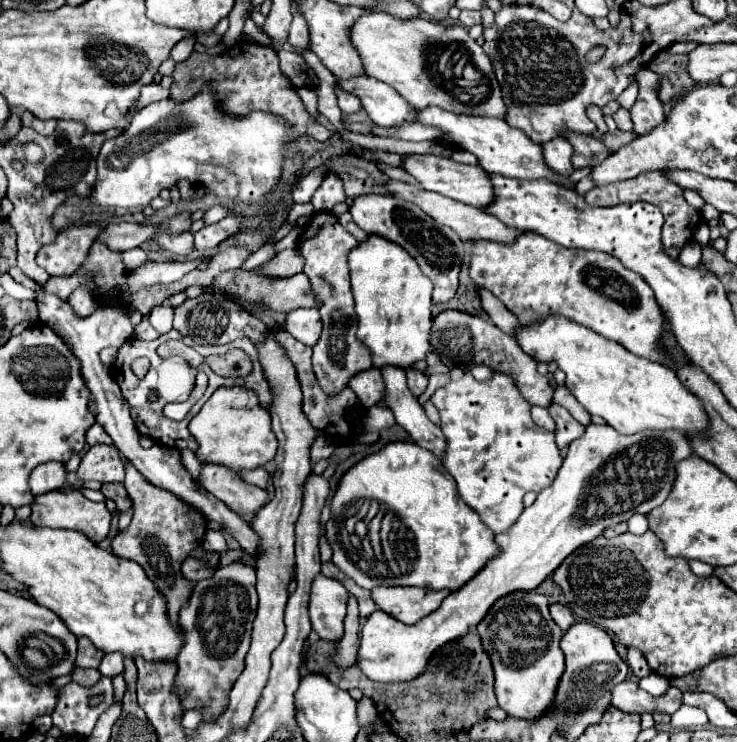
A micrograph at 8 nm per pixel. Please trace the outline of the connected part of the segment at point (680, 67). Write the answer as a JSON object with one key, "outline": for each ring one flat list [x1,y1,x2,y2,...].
{"outline":[[668,52,656,54,656,58,648,64,650,70,662,74,662,88,660,88,662,102,672,102,680,94,686,94,688,90,698,86,696,82,692,82,692,78,688,78,684,66,686,66,684,56,674,56]]}

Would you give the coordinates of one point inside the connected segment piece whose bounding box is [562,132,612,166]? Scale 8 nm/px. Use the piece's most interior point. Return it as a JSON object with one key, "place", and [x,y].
{"place":[587,150]}

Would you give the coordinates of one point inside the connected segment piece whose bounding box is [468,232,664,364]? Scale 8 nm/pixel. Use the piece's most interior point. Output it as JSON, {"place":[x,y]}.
{"place":[532,277]}

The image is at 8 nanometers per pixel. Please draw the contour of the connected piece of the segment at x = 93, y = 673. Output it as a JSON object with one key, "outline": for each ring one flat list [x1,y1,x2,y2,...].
{"outline":[[76,666,76,668,72,670,72,680,74,680,76,684,80,684,80,686,92,686,98,678,100,678,100,672,98,672,98,670,92,670,92,668,84,670,84,668]]}

